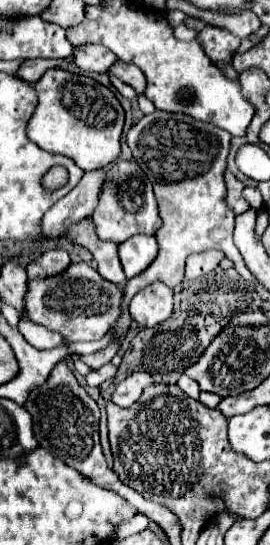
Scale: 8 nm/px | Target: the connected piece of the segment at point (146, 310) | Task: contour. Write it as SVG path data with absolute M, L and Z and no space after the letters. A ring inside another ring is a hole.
M152 283L134 299L128 307L132 319L142 327L156 327L172 315L172 289L164 283Z

